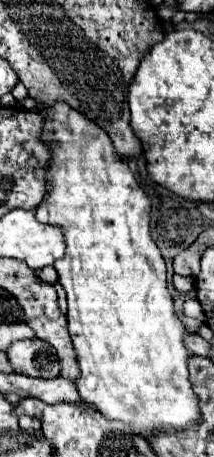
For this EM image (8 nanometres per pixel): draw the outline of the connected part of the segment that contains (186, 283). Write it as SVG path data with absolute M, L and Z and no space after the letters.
M175 275L173 277L173 287L175 287L177 293L193 293L195 291L195 279L193 277Z

